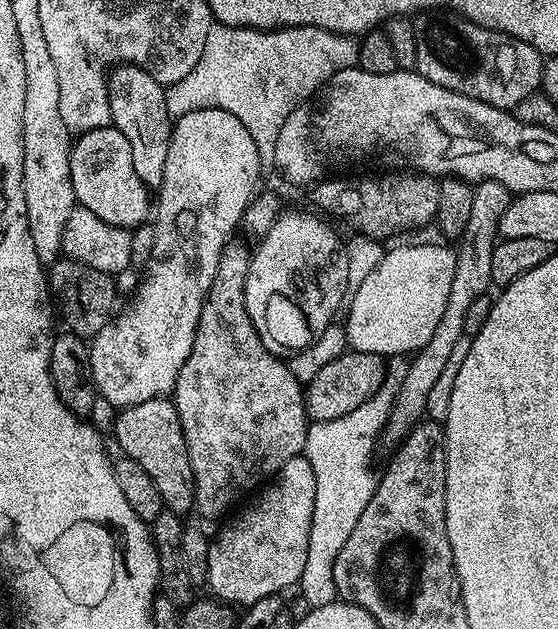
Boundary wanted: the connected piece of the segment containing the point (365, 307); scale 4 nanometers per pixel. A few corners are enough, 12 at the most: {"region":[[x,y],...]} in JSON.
{"region":[[389,248],[353,288],[346,339],[388,357],[432,341],[455,252]]}

